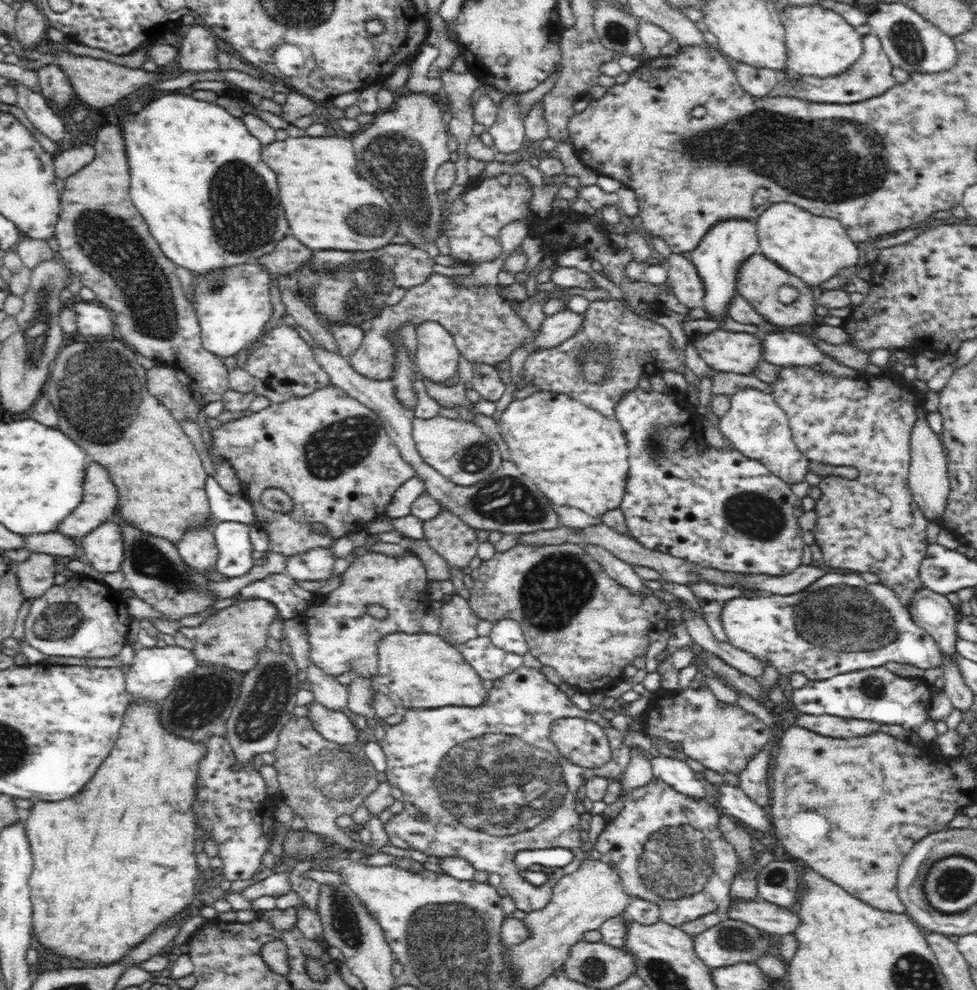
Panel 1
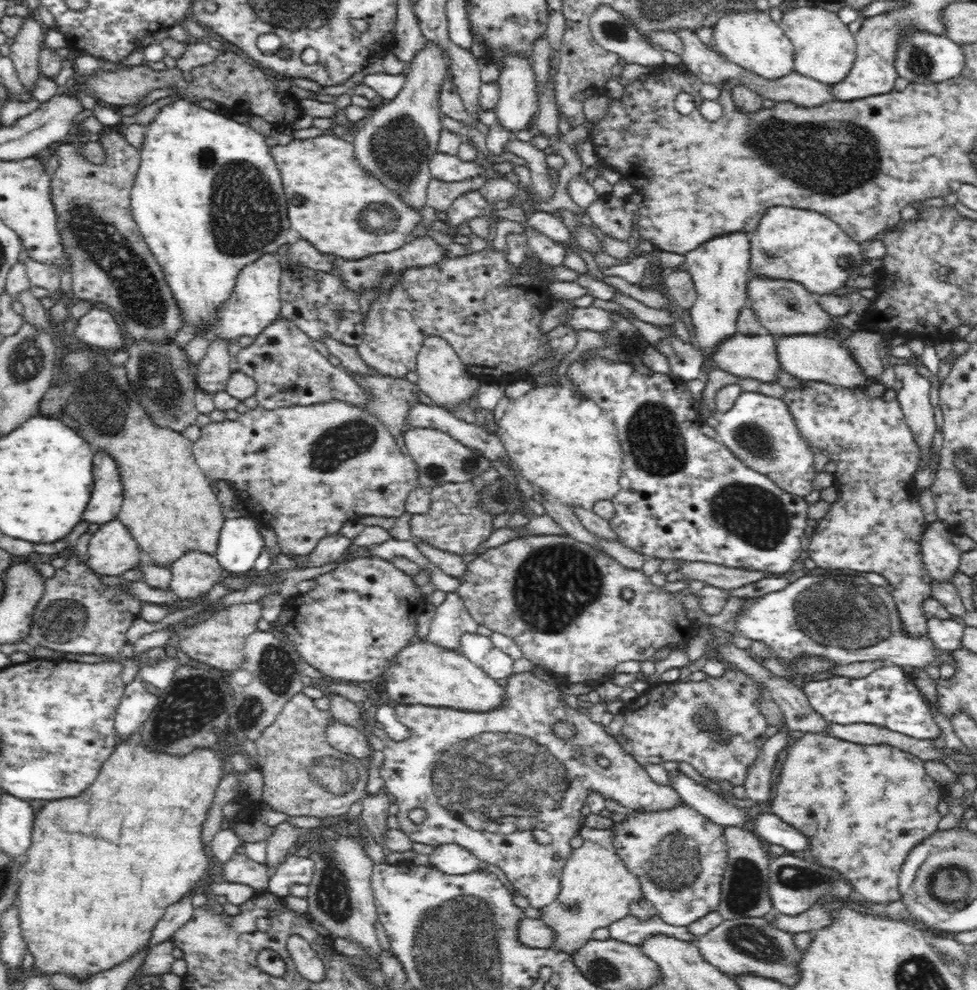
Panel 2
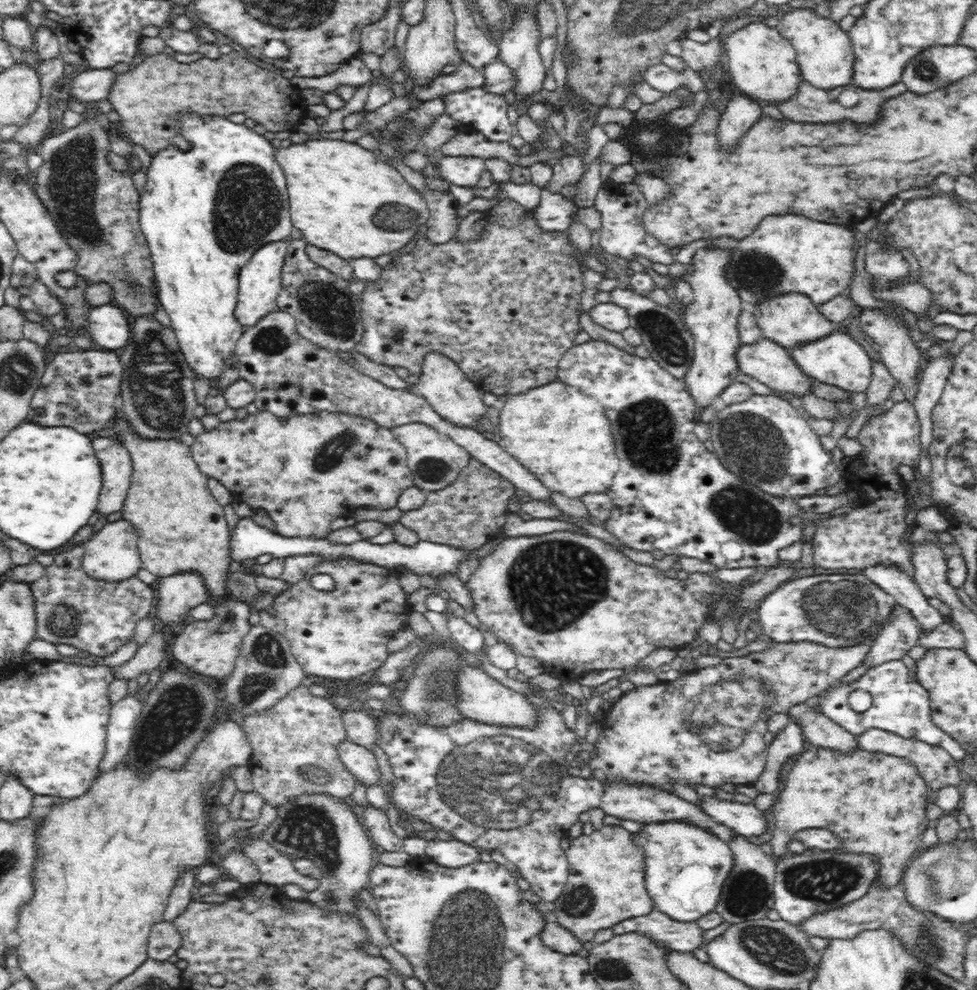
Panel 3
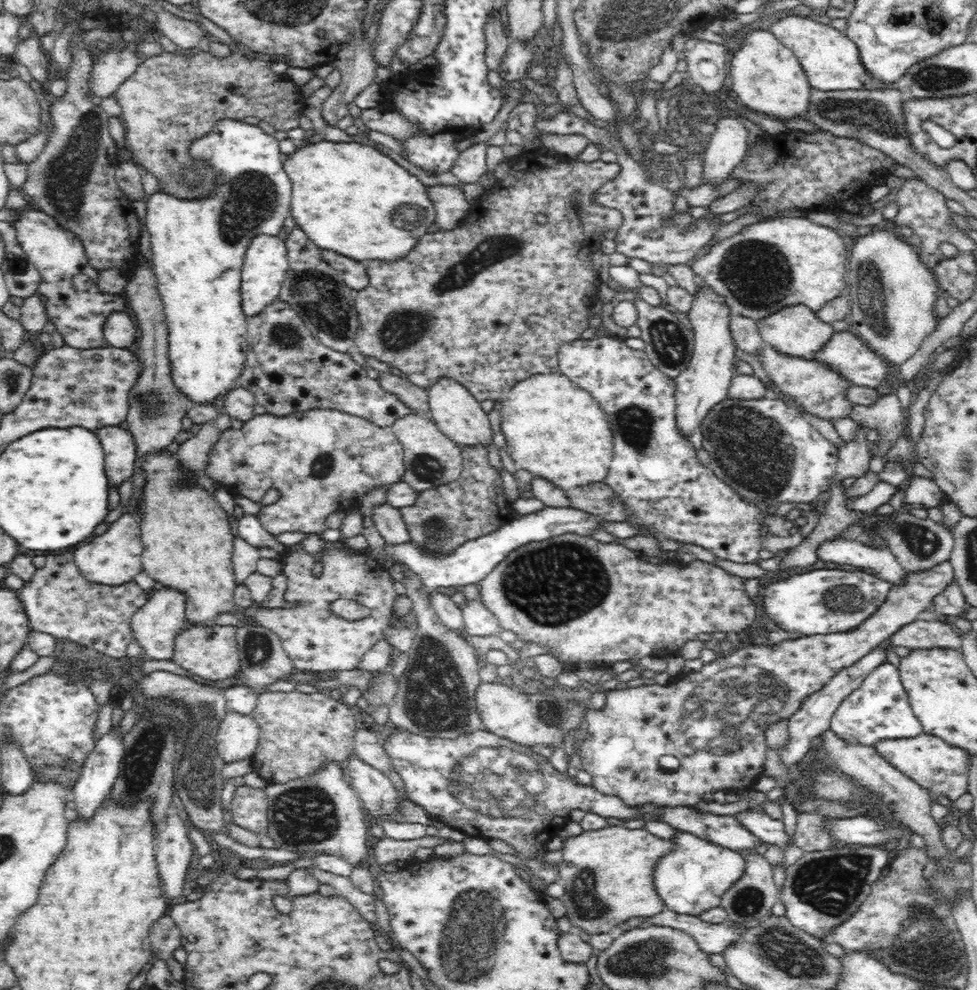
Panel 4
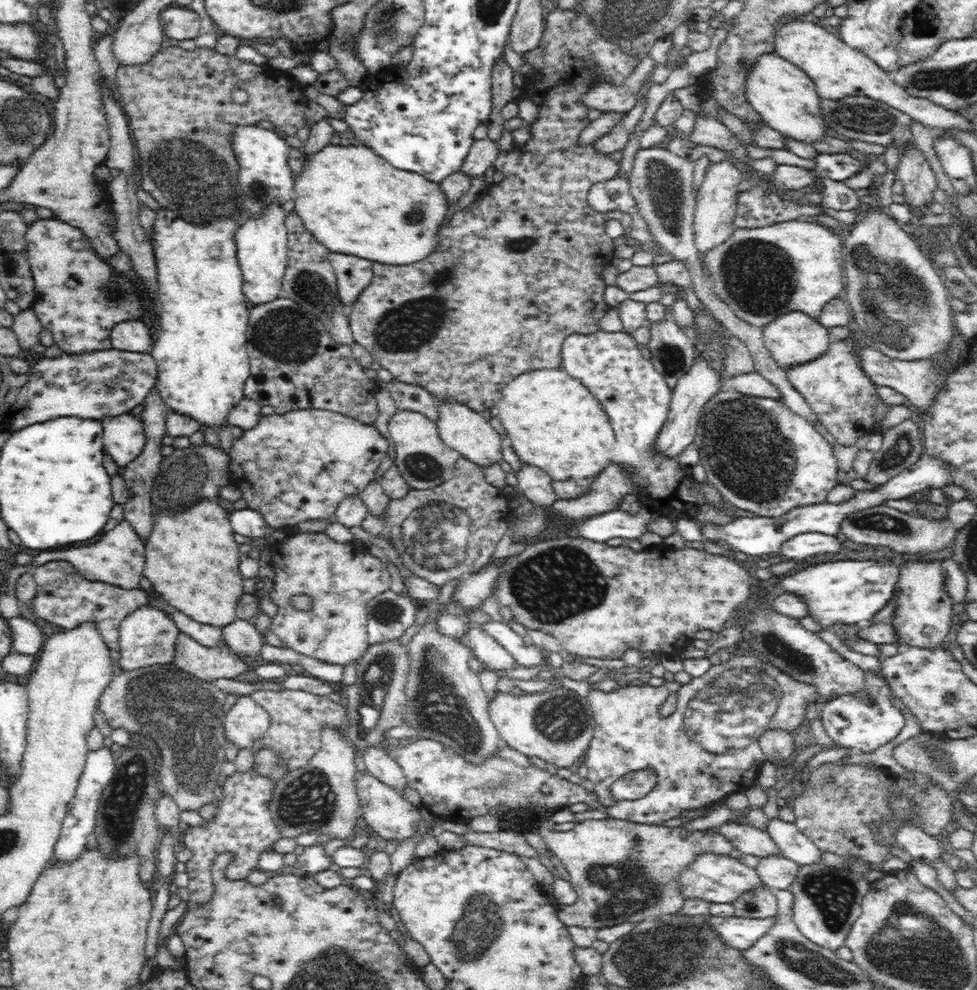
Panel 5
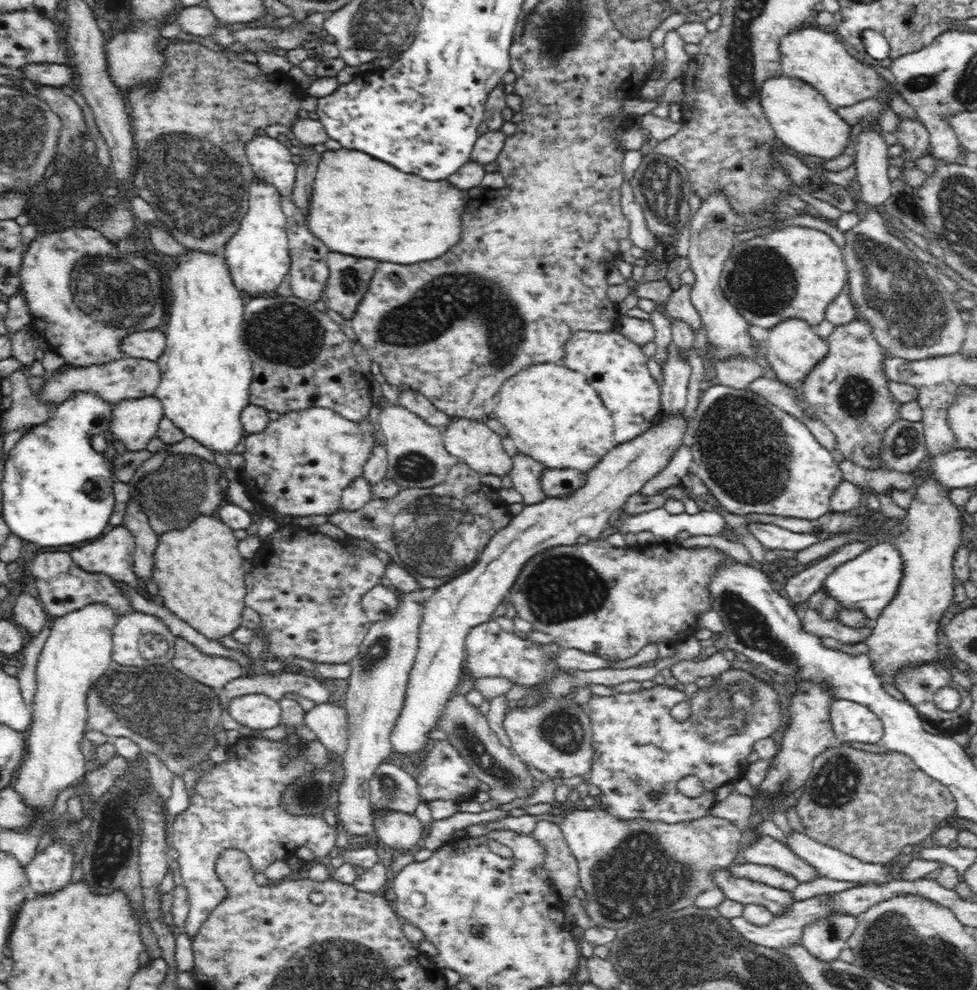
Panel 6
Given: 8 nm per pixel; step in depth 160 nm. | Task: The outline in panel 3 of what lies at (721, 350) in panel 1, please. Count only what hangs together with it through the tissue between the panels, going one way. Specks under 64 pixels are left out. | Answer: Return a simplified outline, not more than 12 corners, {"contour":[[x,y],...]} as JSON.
{"contour":[[762,339],[740,345],[742,373],[774,390],[814,394],[791,351]]}

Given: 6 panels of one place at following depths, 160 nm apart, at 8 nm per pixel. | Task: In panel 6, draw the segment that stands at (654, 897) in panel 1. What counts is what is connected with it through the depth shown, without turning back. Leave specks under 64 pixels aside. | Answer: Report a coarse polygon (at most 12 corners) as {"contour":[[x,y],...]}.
{"contour":[[728,868],[711,872],[731,901],[760,905],[779,917],[796,902],[791,891],[753,879]]}

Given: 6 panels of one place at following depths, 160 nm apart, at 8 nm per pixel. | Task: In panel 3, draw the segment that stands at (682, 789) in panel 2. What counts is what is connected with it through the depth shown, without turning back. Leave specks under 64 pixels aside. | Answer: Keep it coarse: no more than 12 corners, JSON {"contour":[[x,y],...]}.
{"contour":[[705,796],[700,808],[745,837],[768,829],[752,804]]}

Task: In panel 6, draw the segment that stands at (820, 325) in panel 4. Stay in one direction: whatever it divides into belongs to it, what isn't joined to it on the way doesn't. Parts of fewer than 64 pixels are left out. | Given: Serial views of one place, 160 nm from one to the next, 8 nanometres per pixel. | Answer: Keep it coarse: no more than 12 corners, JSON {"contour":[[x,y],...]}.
{"contour":[[801,319],[769,329],[764,341],[776,380],[803,392],[828,354]]}

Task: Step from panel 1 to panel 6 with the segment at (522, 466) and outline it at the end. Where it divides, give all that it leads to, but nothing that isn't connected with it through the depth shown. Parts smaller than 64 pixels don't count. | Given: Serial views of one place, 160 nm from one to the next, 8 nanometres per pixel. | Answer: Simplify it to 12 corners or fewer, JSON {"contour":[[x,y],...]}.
{"contour":[[529,365],[495,406],[517,450],[587,473],[616,445],[584,373]]}

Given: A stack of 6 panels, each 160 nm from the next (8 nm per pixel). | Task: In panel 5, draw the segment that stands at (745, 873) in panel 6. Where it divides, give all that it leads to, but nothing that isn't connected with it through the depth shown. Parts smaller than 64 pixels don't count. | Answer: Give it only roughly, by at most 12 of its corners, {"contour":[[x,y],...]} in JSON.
{"contour":[[778,855],[754,870],[765,886],[789,890],[800,866]]}

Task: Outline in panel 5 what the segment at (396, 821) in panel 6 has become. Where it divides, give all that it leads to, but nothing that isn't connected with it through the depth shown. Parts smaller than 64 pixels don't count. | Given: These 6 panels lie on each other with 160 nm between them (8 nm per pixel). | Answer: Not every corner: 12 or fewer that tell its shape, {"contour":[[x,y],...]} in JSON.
{"contour":[[357,773],[362,817],[387,842],[413,837],[419,809]]}

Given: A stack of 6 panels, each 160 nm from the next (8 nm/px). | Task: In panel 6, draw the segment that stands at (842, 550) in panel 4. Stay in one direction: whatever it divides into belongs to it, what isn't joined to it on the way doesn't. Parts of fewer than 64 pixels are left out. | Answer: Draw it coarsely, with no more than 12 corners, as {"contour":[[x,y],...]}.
{"contour":[[747,523],[766,550],[801,551],[821,539],[770,523]]}

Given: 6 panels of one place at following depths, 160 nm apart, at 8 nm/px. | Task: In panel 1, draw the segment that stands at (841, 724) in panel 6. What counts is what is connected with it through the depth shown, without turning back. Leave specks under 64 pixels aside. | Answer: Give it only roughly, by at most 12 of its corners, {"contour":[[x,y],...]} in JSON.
{"contour":[[883,666],[793,690],[800,713],[929,720],[932,686]]}

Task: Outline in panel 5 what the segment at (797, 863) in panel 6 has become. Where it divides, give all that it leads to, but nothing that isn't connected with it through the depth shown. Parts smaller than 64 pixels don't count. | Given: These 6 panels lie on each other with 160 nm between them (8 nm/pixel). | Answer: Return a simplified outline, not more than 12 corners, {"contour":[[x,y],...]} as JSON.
{"contour":[[724,823],[734,848],[758,858],[781,855],[772,837],[751,824]]}

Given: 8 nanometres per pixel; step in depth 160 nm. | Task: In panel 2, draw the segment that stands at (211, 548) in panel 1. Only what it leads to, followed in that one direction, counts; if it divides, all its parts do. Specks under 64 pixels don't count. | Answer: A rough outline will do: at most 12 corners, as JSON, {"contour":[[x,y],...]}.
{"contour":[[188,552],[169,591],[197,601],[226,575],[215,556]]}

